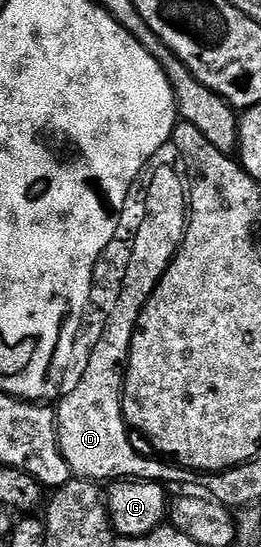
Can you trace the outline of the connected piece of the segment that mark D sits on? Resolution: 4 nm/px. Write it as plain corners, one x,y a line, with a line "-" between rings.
158,168
153,173
152,182
148,188
147,218
143,223
142,231
139,231
138,246
135,247
134,262
127,276
126,291
123,293
123,303
117,306
119,311
114,320
109,322
106,339
99,343
99,351
91,360
91,368
87,371
86,379
75,391
71,398
63,404
63,411
57,415
59,429
59,448
69,465
72,476
76,479
90,479
92,481
134,481
147,479
147,459
135,452
131,444
127,420
123,418
123,381
127,369
127,358
131,352
131,342
135,332
135,323
143,312
144,305
149,301
153,289
161,281
161,277
169,269
171,262
175,260
175,254
183,245
183,234
187,231
189,218
189,191
185,186
185,179
178,170
169,171
167,168

